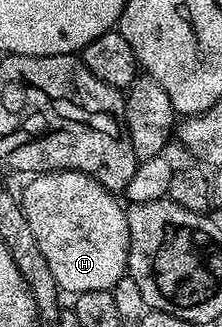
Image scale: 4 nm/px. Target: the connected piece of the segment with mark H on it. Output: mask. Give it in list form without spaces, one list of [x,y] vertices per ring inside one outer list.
[[[41,172],[29,180],[18,201],[58,288],[71,294],[111,290],[128,271],[130,230],[125,205],[81,172]]]

